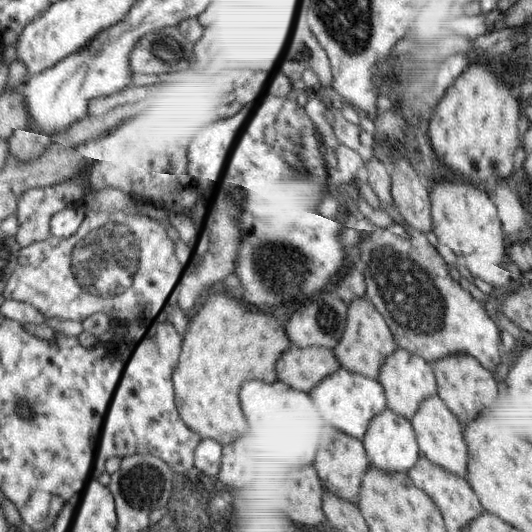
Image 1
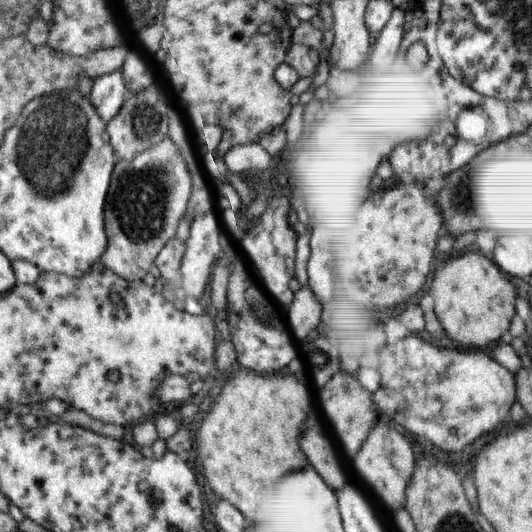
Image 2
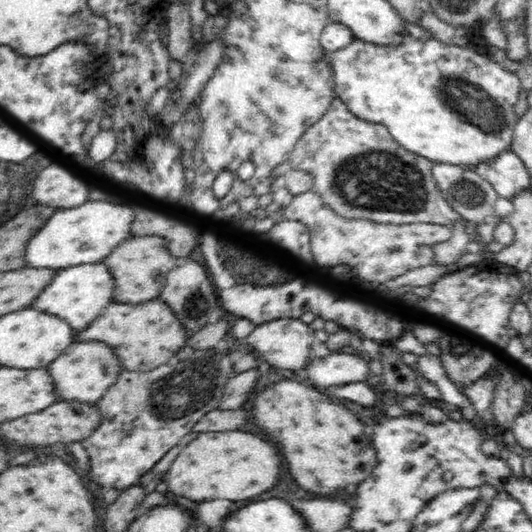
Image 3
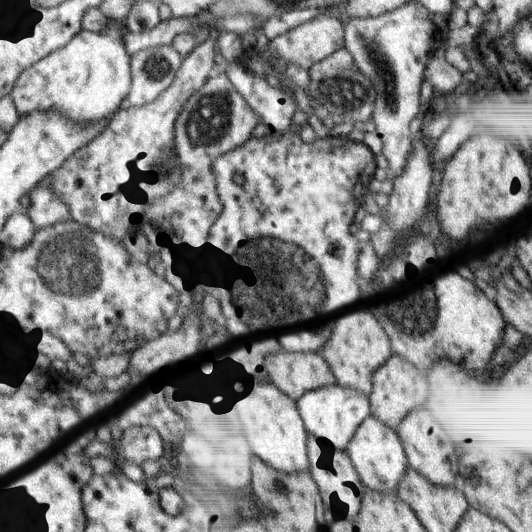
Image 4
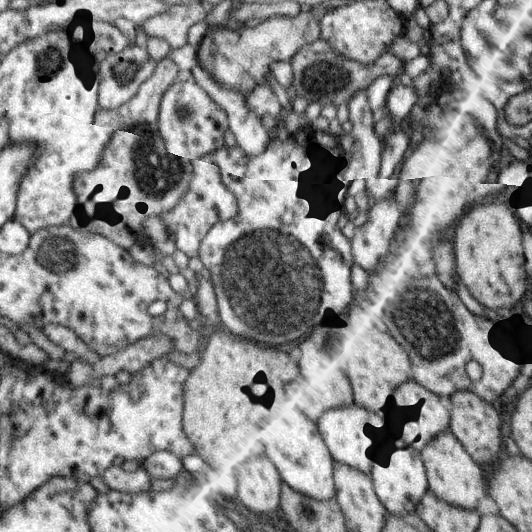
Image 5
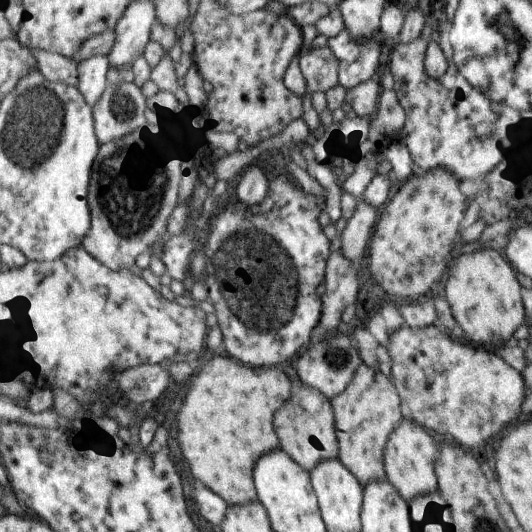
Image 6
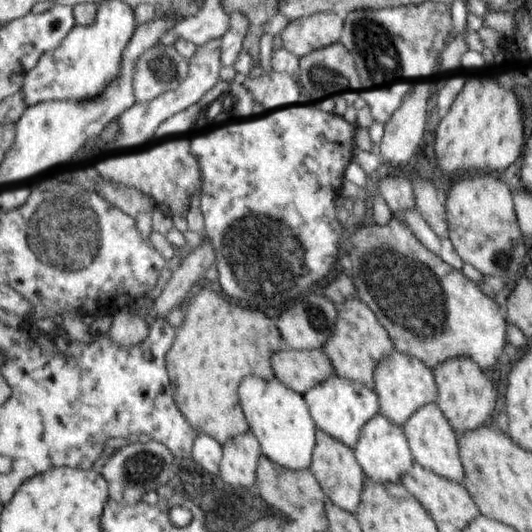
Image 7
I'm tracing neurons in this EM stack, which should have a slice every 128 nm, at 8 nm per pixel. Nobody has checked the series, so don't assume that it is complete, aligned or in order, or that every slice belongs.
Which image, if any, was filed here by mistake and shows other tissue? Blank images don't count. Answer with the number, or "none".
none

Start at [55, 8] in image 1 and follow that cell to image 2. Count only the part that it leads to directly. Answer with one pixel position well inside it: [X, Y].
[46, 191]

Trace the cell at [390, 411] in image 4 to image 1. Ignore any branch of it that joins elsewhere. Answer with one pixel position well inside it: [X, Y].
[407, 379]

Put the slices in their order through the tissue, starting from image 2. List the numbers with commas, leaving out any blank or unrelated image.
2, 6, 3, 5, 4, 7, 1

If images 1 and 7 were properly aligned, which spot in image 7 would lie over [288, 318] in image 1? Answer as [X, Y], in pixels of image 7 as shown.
[273, 304]

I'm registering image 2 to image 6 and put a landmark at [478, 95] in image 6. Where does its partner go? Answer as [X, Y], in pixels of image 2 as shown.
[465, 87]

